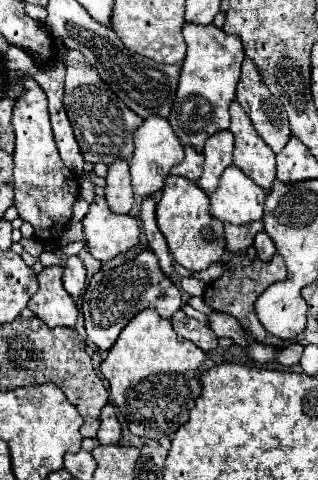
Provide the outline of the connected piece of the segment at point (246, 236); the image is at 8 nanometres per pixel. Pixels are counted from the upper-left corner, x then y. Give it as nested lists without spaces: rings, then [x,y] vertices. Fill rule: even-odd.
[[[262,220],[244,224],[244,226],[236,226],[236,224],[224,224],[224,234],[226,234],[226,248],[230,252],[242,252],[248,246],[252,246],[254,236],[264,230]]]

